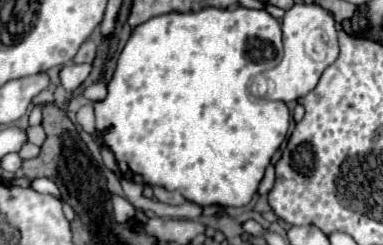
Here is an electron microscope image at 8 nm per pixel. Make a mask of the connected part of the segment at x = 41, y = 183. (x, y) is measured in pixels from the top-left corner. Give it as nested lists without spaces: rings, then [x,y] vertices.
[[[37,178],[37,180],[33,180],[33,188],[35,188],[37,192],[43,192],[43,194],[51,194],[51,196],[61,198],[59,188],[55,186],[55,182],[53,182],[53,180],[47,180],[47,178]]]

